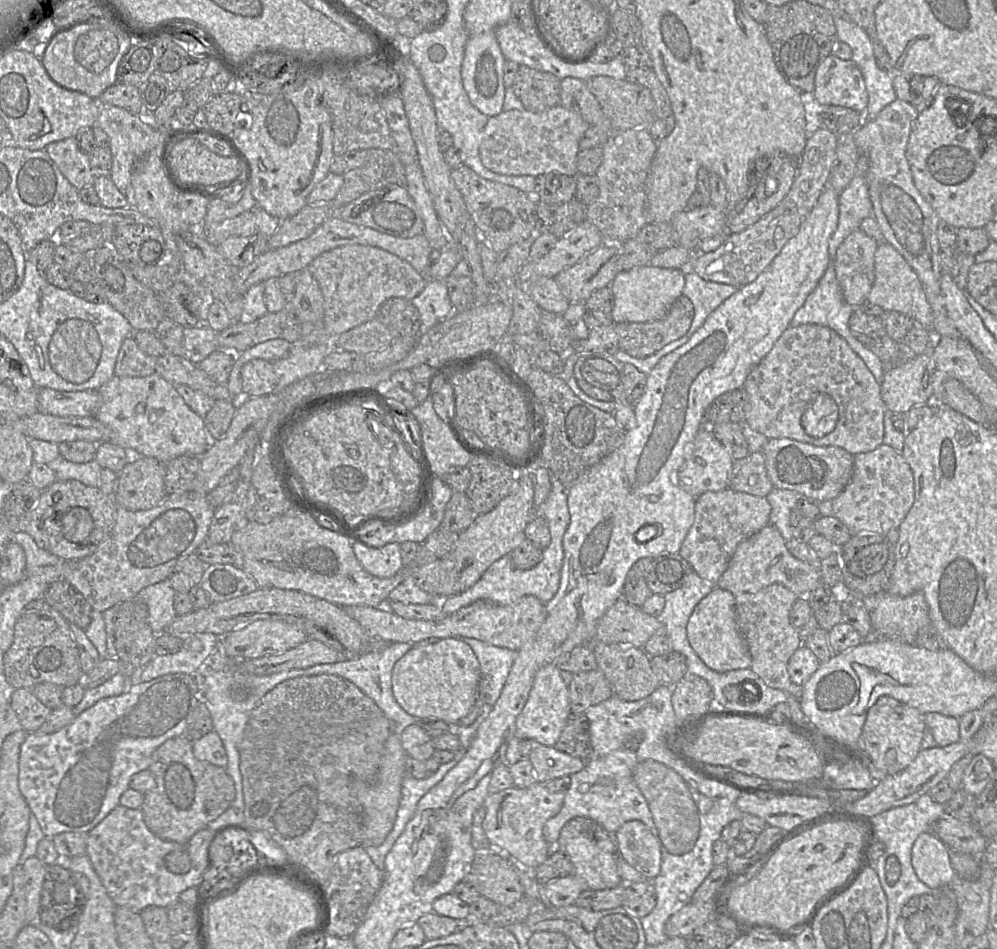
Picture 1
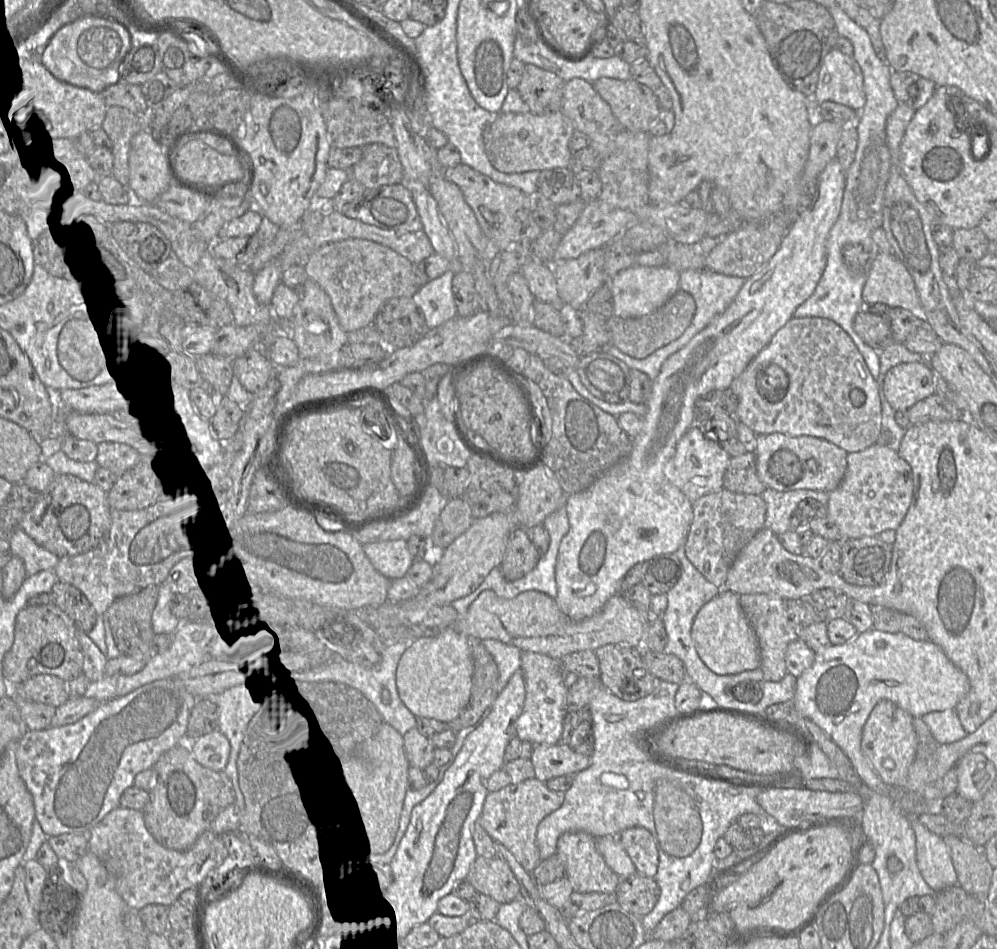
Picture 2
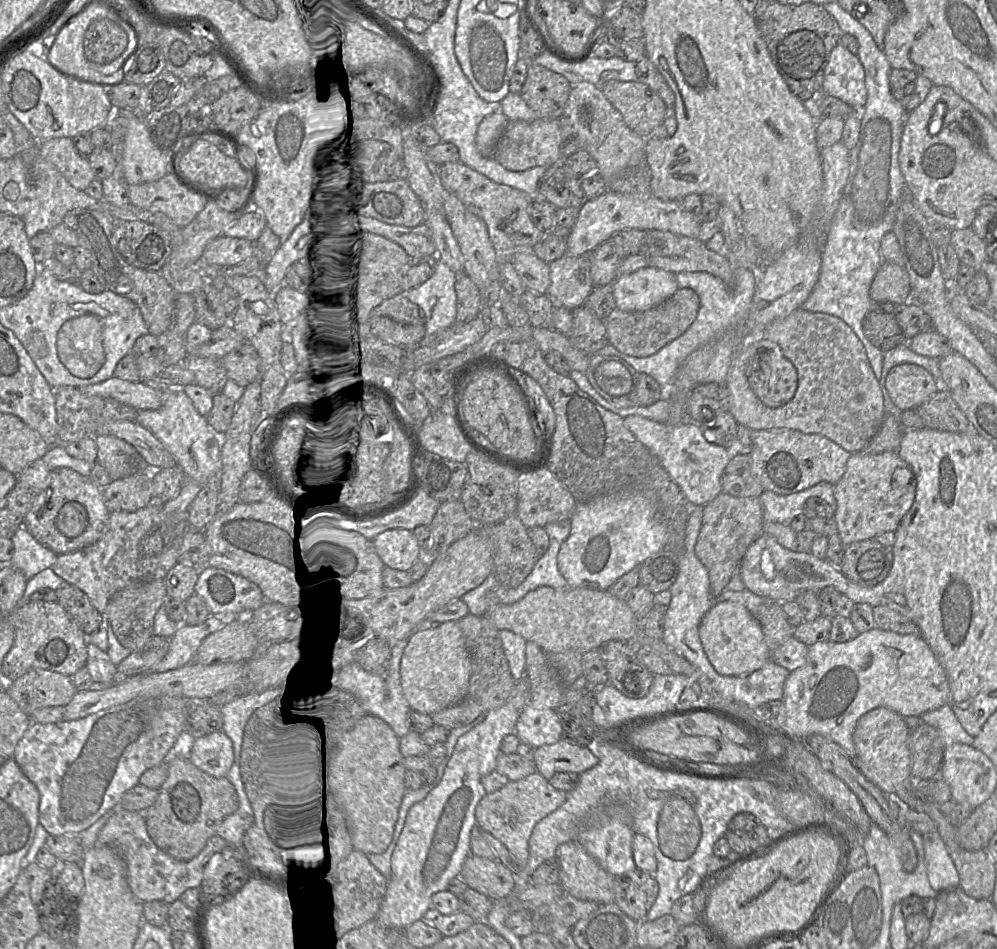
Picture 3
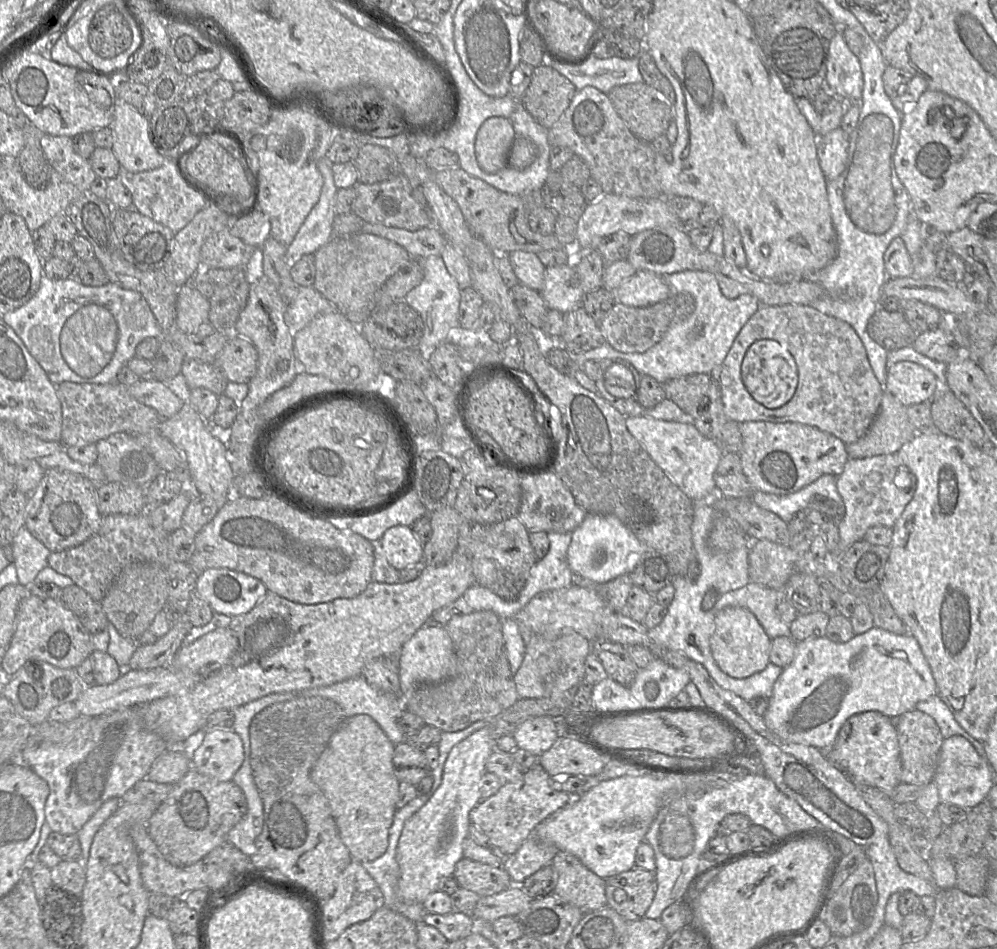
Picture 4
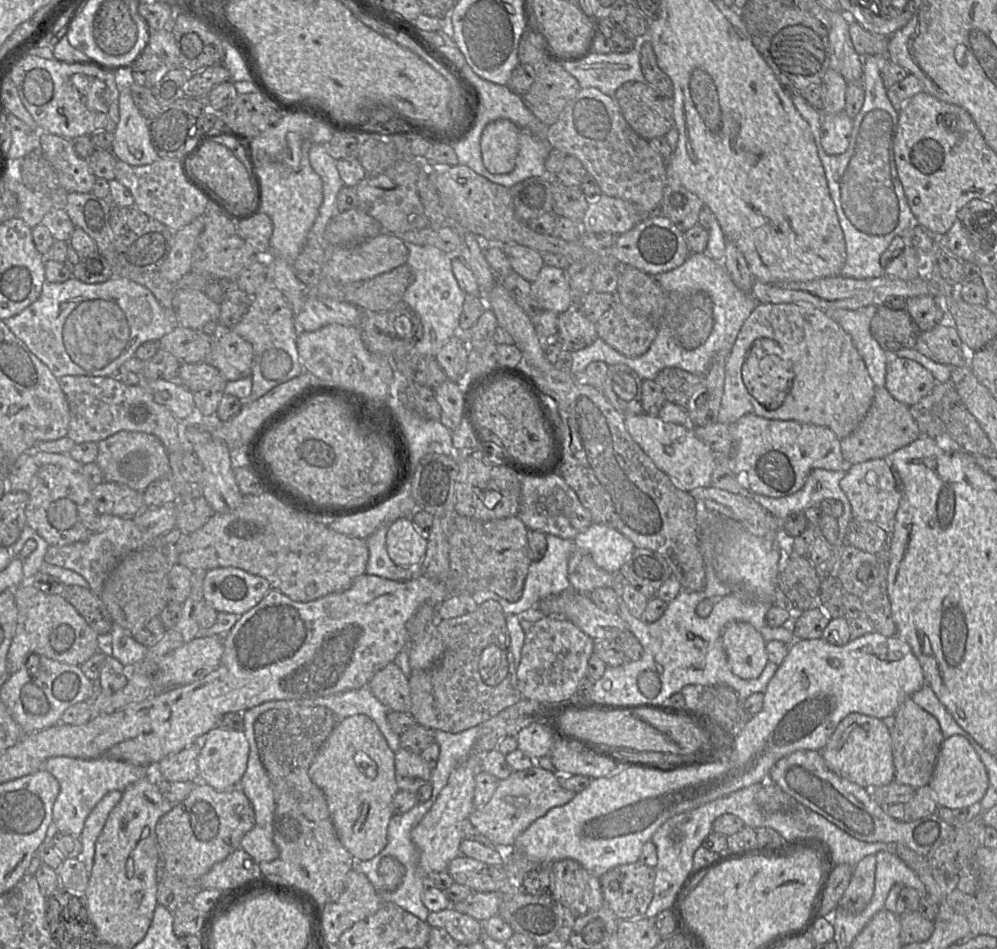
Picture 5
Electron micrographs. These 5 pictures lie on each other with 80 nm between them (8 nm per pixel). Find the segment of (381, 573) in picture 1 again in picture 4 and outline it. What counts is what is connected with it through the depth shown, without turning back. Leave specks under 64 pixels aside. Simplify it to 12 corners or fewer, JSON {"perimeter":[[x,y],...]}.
{"perimeter":[[411,527],[387,529],[380,545],[397,570],[422,566],[423,545]]}

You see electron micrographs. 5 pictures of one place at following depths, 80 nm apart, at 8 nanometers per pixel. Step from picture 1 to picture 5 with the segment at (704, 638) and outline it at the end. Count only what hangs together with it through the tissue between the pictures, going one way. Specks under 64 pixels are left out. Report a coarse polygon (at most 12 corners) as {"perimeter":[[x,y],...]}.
{"perimeter":[[731,622],[722,645],[731,672],[756,679],[766,642],[747,622]]}

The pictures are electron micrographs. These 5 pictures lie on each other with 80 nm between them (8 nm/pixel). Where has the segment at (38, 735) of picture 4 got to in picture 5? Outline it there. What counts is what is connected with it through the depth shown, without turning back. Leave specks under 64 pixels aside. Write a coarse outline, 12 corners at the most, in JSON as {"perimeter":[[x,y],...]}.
{"perimeter":[[109,757],[49,758],[59,783],[58,832],[79,837],[110,791],[148,777],[156,765]]}

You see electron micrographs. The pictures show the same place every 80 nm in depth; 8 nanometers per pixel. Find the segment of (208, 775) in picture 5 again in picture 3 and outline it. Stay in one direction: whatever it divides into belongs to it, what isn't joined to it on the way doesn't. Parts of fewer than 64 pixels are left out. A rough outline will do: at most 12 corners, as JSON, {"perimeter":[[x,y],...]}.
{"perimeter":[[222,730],[196,739],[190,761],[214,777],[234,763]]}

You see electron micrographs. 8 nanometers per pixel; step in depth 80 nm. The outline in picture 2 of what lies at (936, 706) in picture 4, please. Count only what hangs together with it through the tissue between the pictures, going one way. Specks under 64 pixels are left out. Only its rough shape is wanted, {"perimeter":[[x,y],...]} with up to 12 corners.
{"perimeter":[[954,709],[921,716],[939,744],[967,733]]}

